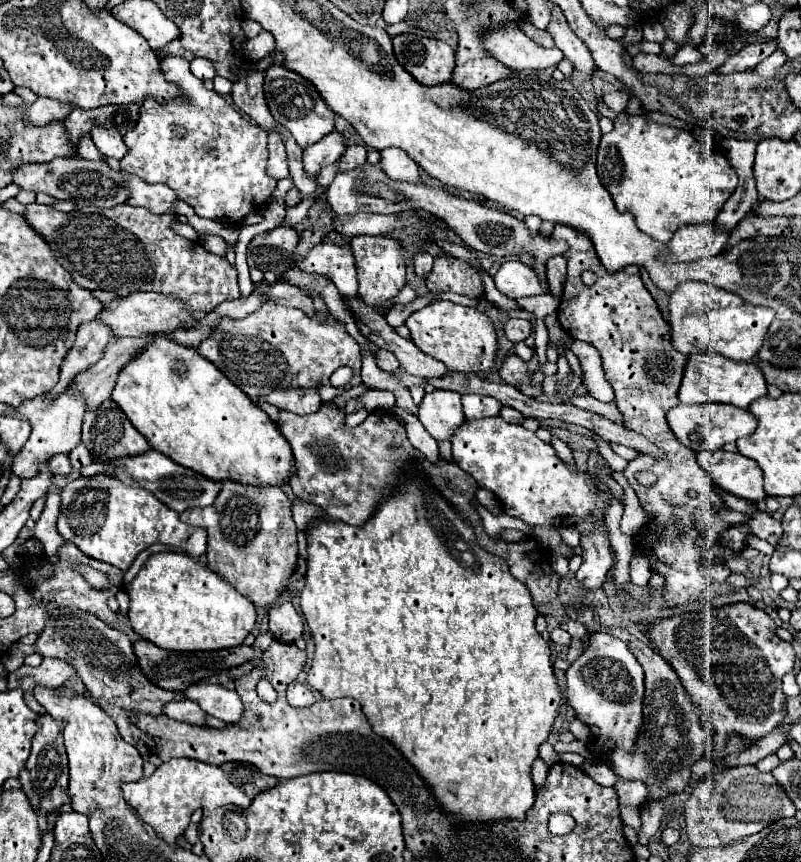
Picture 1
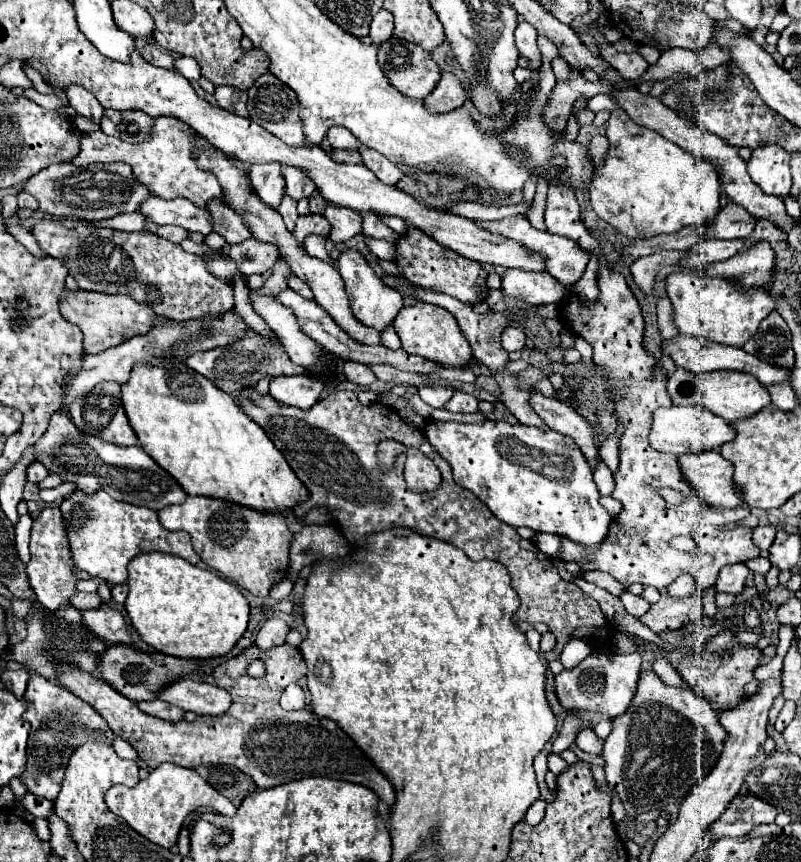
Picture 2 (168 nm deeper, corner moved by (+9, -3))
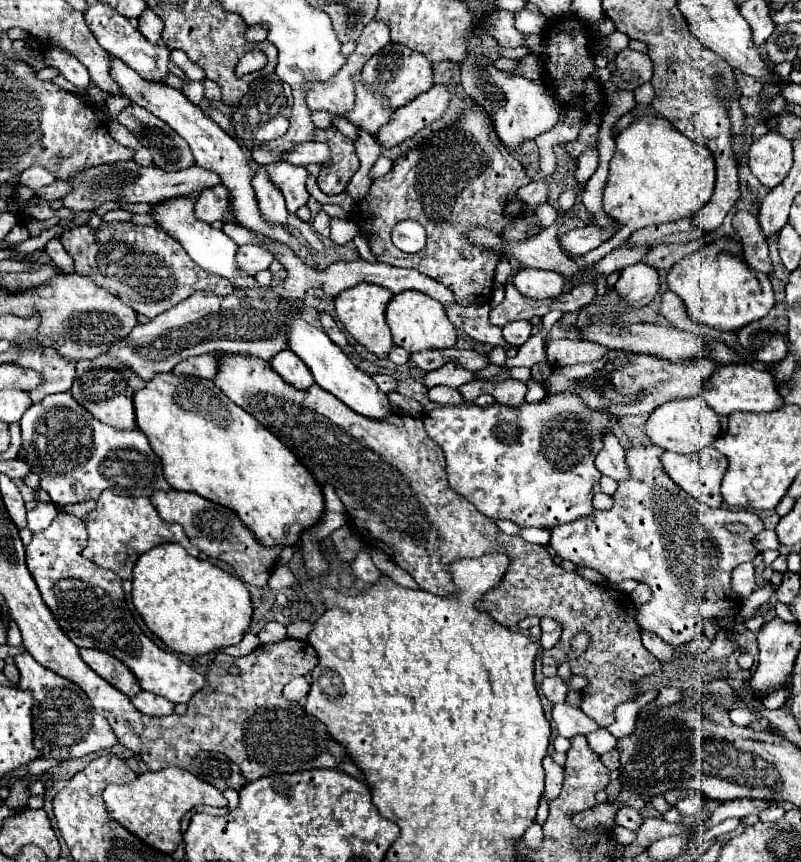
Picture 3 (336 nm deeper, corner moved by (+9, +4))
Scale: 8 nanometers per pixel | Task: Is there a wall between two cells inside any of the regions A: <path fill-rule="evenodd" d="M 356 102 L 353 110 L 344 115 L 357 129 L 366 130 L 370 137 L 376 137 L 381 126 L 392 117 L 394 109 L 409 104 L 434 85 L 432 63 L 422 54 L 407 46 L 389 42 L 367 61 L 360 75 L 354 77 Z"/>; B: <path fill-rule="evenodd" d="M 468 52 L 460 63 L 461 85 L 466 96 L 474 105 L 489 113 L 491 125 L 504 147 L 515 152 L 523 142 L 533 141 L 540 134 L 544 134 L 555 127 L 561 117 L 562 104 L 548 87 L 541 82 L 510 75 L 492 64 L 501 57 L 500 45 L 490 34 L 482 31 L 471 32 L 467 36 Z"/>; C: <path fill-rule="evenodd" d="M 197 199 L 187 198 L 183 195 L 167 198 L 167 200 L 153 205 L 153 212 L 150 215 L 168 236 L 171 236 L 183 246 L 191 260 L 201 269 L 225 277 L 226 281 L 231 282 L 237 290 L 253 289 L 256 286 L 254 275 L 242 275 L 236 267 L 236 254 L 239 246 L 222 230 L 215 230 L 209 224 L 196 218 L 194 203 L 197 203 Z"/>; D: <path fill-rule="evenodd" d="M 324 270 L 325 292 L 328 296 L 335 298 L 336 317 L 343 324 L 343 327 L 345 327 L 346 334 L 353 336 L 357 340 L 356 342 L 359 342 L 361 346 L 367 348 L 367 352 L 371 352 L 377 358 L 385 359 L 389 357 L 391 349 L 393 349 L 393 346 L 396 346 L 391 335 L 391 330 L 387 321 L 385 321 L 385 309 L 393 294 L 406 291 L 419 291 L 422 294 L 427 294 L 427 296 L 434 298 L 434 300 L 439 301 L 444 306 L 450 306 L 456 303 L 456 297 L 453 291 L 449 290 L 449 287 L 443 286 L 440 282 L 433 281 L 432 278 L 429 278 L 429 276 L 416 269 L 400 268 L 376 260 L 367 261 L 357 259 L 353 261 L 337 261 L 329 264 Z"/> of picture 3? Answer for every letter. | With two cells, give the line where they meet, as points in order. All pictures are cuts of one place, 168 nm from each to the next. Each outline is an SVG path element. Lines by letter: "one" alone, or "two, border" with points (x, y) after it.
A: two, border (360, 74), (364, 84), (370, 90), (380, 93), (386, 100), (386, 103), (393, 109)
B: one
C: one
D: two, border (392, 294), (386, 287), (362, 281), (341, 290), (334, 297)

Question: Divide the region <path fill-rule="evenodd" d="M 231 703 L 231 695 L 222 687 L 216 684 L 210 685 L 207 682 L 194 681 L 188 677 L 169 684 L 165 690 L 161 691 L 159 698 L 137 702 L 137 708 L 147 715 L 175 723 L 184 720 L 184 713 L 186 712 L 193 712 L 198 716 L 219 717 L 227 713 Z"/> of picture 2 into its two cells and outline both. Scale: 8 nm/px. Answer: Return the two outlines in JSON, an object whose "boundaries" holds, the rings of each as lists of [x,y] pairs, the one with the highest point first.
{"boundaries":[[[[189,677],[174,681],[161,691],[159,699],[198,716],[219,717],[231,707],[232,697],[216,684],[194,681]]],[[[159,698],[137,702],[137,708],[141,709],[143,713],[147,713],[147,715],[173,723],[184,720],[184,713],[186,713],[176,705],[170,705],[168,701]]]]}

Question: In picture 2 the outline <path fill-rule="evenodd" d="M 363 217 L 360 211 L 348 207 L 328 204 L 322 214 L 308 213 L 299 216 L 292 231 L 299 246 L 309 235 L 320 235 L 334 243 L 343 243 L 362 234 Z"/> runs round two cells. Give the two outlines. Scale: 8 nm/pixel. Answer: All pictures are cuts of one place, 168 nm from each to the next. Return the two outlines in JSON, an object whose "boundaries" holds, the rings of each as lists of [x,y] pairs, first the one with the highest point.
{"boundaries":[[[[329,203],[322,214],[331,225],[328,240],[334,243],[343,243],[358,234],[362,234],[363,217],[360,211]]],[[[310,212],[299,216],[292,231],[292,235],[295,237],[297,243],[299,243],[299,246],[304,244],[305,238],[309,237],[309,235],[320,235],[320,237],[328,239],[330,233],[331,225],[323,214],[312,214]]]]}

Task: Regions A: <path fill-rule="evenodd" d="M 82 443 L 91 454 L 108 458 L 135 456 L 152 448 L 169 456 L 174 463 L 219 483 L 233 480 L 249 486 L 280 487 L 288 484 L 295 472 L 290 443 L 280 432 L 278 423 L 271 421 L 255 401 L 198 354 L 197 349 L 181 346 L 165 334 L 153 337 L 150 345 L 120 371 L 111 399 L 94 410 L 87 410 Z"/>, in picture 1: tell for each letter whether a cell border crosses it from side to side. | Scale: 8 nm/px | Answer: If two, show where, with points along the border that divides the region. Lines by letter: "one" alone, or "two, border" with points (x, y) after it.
A: two, border (111, 399), (123, 411), (151, 447)

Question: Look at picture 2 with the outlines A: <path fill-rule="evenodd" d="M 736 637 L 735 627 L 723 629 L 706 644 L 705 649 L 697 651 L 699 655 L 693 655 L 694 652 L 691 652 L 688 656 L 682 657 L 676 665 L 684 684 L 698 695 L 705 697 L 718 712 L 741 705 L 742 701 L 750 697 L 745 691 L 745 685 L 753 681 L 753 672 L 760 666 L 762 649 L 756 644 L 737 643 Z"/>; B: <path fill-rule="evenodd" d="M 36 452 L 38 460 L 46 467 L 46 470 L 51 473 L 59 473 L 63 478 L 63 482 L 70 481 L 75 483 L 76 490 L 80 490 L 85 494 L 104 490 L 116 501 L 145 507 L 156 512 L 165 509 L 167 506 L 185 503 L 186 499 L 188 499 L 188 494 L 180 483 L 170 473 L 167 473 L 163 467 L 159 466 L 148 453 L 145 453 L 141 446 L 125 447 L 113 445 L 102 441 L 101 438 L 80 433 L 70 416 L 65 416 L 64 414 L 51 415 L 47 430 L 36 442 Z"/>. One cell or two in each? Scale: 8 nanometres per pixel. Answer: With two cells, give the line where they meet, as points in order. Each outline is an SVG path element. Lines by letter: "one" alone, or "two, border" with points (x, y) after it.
A: one
B: one

